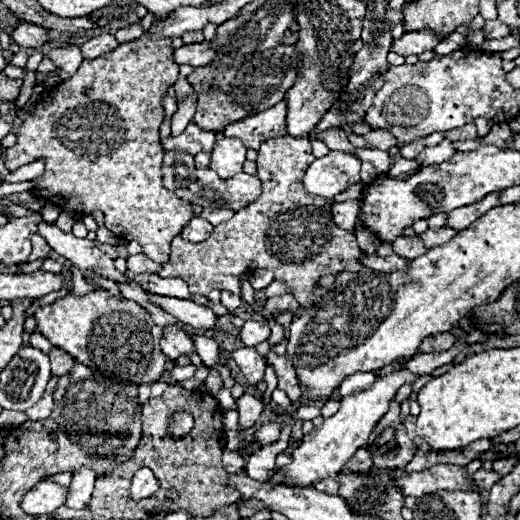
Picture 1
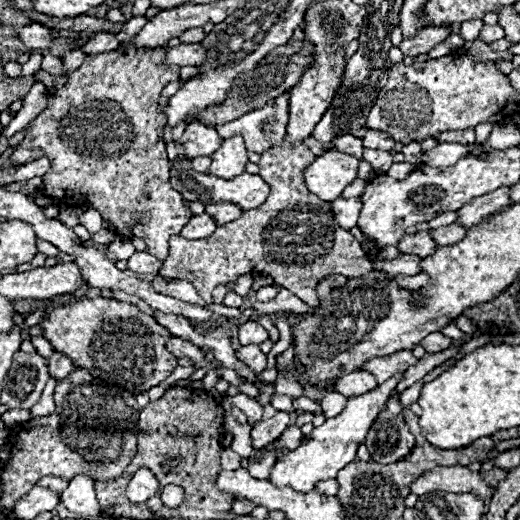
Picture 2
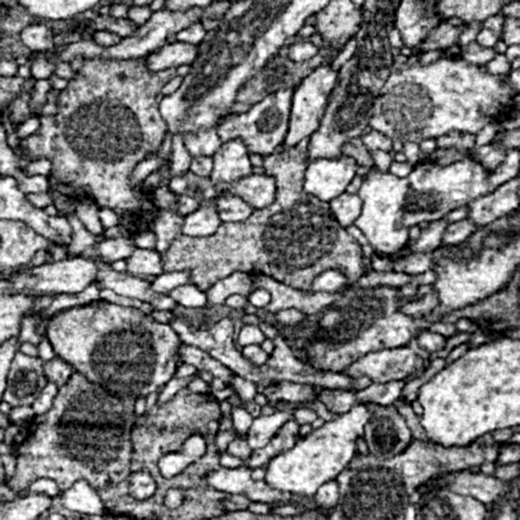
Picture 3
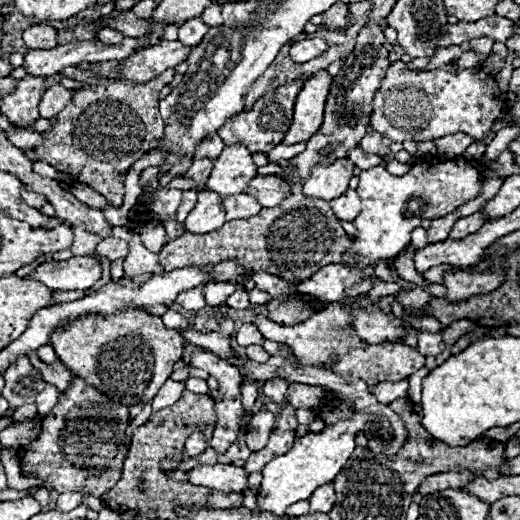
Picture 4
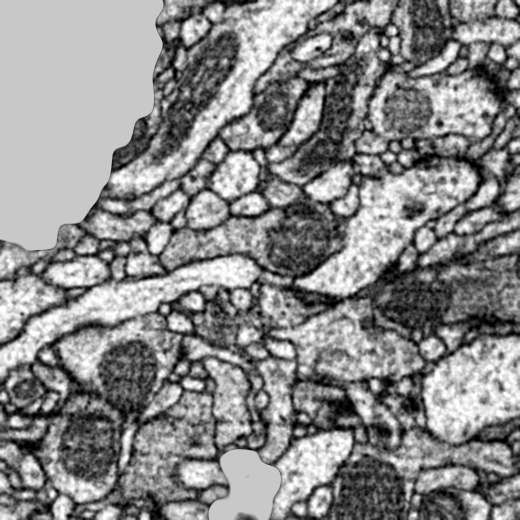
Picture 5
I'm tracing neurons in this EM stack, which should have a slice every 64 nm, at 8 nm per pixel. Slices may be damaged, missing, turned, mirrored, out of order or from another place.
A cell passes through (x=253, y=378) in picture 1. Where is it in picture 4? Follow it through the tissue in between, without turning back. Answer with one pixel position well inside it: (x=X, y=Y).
(x=257, y=354)

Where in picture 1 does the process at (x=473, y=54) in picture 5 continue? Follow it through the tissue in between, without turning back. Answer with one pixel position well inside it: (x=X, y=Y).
(x=494, y=29)

